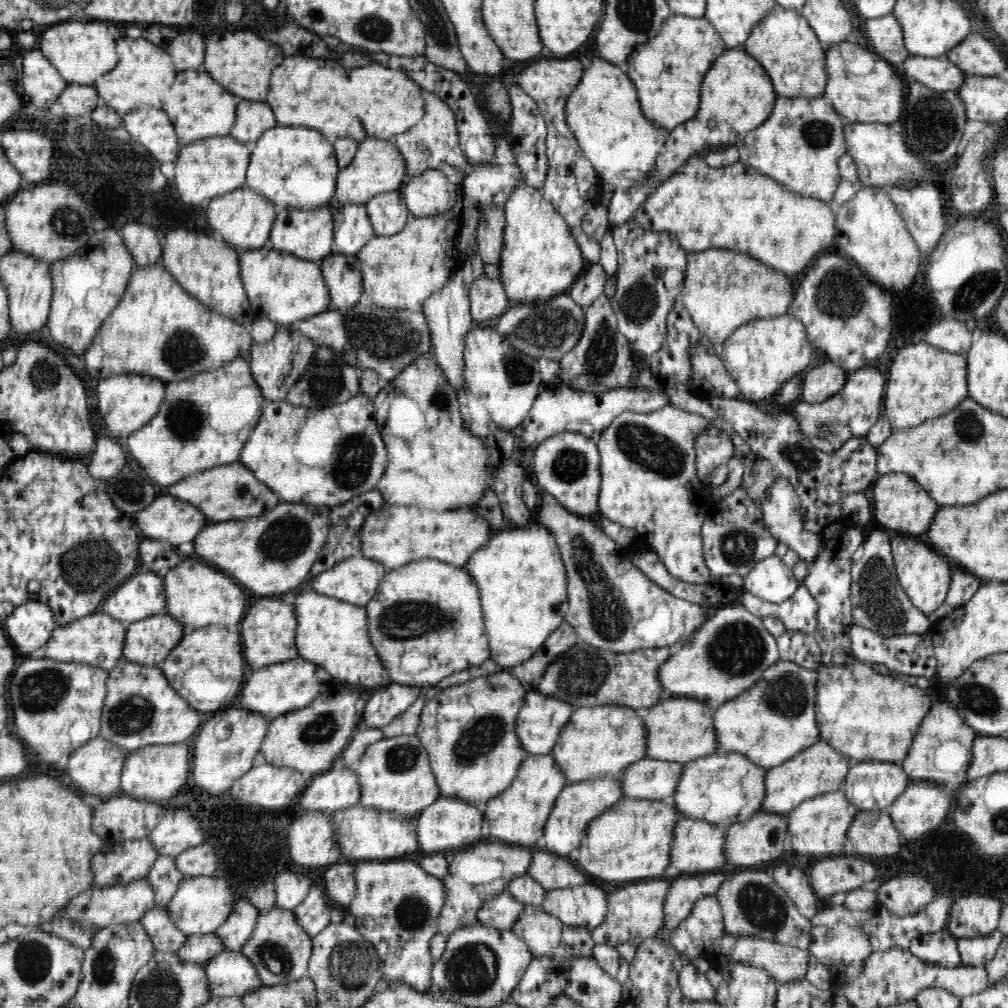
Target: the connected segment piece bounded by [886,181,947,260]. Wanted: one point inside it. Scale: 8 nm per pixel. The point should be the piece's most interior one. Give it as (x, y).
(920, 206)

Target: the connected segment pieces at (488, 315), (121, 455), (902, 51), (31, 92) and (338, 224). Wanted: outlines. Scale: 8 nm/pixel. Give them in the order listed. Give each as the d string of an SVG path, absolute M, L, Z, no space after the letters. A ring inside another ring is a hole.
M485 274L476 277L470 286L470 313L474 323L492 321L512 305L499 279Z
M102 436L96 440L96 450L92 458L87 458L88 474L96 480L104 480L117 475L126 466L126 452L114 440Z
M893 13L866 19L864 28L870 40L870 48L891 65L899 68L910 57L905 48L902 27Z
M38 48L26 50L23 55L20 81L22 94L37 109L50 108L69 85L56 70Z
M335 196L326 205L333 219L335 254L355 255L375 236L365 204L340 202Z

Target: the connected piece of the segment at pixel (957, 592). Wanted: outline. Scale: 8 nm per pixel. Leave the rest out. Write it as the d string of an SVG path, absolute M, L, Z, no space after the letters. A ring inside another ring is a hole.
M956 566L951 570L951 582L944 602L927 617L931 622L937 622L940 618L947 617L955 609L966 604L971 596L977 591L977 588L984 582L970 573L960 572ZM956 568L956 570L954 570Z

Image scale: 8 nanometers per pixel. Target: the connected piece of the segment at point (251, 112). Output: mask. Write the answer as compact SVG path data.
M240 99L236 107L236 118L232 127L232 136L242 144L251 146L268 129L277 125L271 106L264 101L252 102Z

